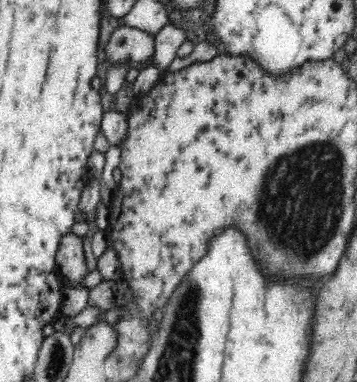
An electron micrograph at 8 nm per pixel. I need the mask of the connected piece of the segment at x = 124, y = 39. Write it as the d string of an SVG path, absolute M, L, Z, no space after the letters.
M119 26L113 30L104 46L106 60L111 66L128 66L129 62L139 64L154 54L154 36L131 26Z

